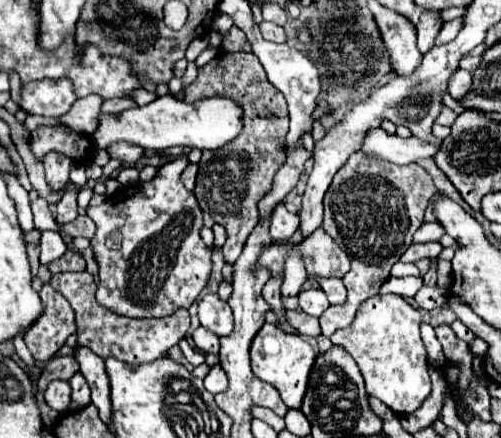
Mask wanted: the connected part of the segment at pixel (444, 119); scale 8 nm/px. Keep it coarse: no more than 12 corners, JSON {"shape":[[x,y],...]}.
{"shape":[[448,93],[442,95],[442,113],[435,120],[437,124],[451,127],[457,115],[446,106]]}

